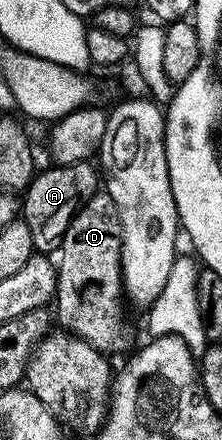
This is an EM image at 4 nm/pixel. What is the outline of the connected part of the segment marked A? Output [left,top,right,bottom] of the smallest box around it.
[20,162,100,249]

